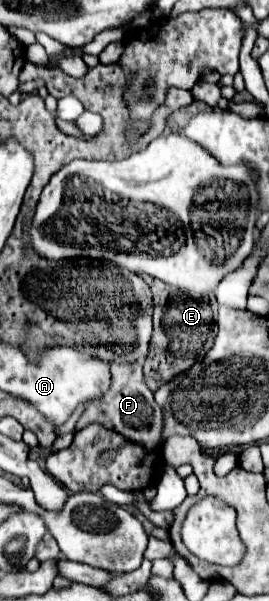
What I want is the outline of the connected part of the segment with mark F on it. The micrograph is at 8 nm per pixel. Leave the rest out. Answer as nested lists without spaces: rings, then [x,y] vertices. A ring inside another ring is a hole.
[[[131,362],[131,364],[111,364],[111,374],[113,374],[113,384],[109,394],[105,396],[105,402],[99,406],[89,406],[81,418],[77,420],[77,426],[73,432],[79,432],[87,424],[101,424],[103,428],[115,430],[117,434],[125,436],[127,440],[141,444],[147,452],[155,452],[161,448],[161,434],[165,426],[165,418],[161,408],[153,400],[153,392],[147,388],[143,380],[143,364],[141,362]]]

